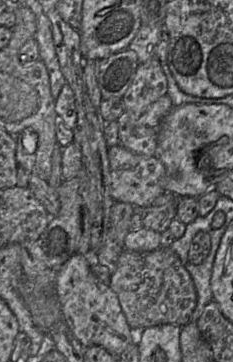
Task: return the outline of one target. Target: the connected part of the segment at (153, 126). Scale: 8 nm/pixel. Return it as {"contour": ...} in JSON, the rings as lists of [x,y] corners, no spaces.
{"contour":[[[165,94],[142,113],[125,110],[117,120],[119,144],[133,153],[155,156],[161,123],[173,108]]]}

